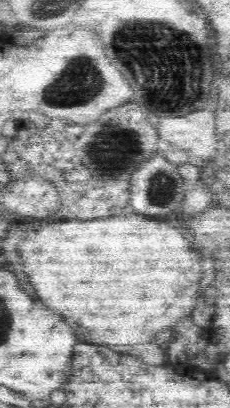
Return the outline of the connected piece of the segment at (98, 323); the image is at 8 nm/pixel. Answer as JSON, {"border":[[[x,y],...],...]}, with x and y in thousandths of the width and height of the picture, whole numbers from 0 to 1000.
{"border":[[[526,527],[526,532],[448,532],[426,537],[209,537],[204,542],[161,542],[152,561],[109,566],[100,591],[74,596],[74,620],[100,630],[100,664],[135,694],[135,703],[161,713],[161,728],[187,738],[187,750],[213,762],[265,772],[283,792],[317,806],[335,831],[370,831],[387,841],[439,841],[439,846],[578,846],[578,841],[630,841],[665,831],[700,806],[735,801],[743,792],[778,787],[787,777],[822,772],[839,757],[848,738],[848,713],[857,713],[857,689],[874,679],[874,654],[848,615],[813,600],[813,591],[787,581],[770,561],[752,561],[735,547],[691,547],[674,537],[639,537],[622,527]]]}

